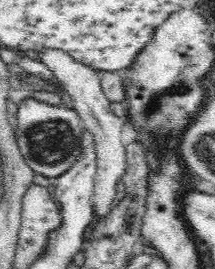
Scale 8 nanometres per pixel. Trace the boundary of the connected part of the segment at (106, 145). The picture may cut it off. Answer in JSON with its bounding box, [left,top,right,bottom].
[34,50,126,217]

